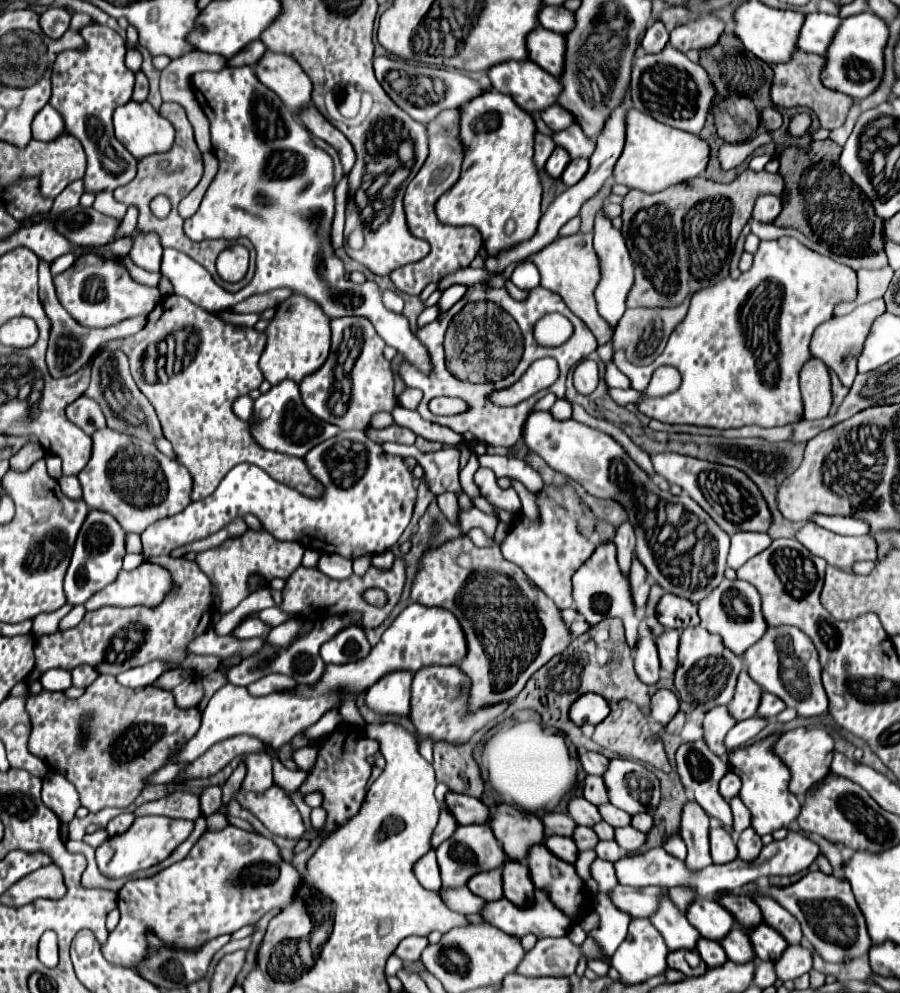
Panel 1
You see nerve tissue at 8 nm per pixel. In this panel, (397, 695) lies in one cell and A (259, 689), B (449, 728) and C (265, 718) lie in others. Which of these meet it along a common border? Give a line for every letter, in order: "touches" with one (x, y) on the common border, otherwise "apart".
A: apart
B: touches (410, 696)
C: touches (388, 674)

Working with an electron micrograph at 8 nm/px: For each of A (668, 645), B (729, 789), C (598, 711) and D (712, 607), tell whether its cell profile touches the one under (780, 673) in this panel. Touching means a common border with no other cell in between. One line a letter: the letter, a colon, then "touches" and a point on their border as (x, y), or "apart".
A: apart
B: apart
C: apart
D: touches (755, 642)

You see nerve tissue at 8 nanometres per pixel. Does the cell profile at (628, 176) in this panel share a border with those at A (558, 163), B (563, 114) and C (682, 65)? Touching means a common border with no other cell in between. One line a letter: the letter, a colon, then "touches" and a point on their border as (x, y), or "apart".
A: apart
B: apart
C: touches (663, 123)

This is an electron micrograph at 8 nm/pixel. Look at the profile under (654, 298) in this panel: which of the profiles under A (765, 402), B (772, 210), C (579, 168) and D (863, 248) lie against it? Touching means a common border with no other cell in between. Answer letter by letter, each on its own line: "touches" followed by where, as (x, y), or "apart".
A: touches (710, 286)
B: touches (760, 196)
C: apart
D: touches (784, 183)

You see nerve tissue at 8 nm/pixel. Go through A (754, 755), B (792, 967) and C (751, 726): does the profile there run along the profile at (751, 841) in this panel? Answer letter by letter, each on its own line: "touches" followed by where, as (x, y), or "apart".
A: touches (755, 831)
B: apart
C: apart

